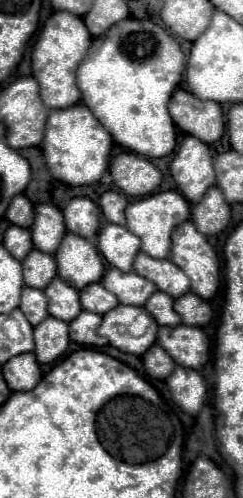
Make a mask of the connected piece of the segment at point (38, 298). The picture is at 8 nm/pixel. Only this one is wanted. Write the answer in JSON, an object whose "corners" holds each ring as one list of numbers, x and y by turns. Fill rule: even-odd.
{"corners":[[23,287,19,309,23,311,23,315,27,317,29,323,35,323,35,325,41,323,47,317,47,299,45,299,45,293,41,289]]}

